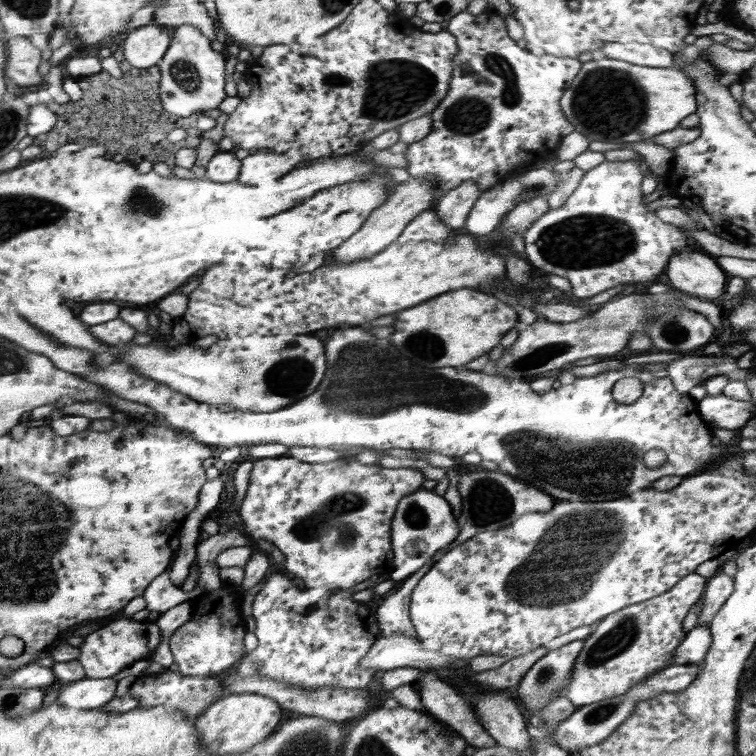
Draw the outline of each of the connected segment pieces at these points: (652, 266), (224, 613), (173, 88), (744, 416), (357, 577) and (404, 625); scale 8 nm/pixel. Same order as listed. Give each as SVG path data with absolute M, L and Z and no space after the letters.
M632 159L627 161L608 161L605 160L602 164L598 164L594 168L585 171L581 181L578 183L576 190L571 192L566 202L556 208L549 208L548 212L545 212L538 220L535 220L533 224L528 227L528 230L524 232L523 238L525 240L525 253L524 258L526 258L532 267L542 269L544 272L549 274L555 274L556 276L563 276L570 281L572 285L572 294L579 299L590 299L605 290L612 289L620 285L631 285L635 283L644 283L648 280L656 281L659 274L665 271L668 261L671 256L674 256L677 252L682 252L682 249L687 246L688 238L684 235L684 231L677 226L670 224L668 222L662 222L654 212L648 211L645 205L646 203L642 201L645 197L641 191L641 182L643 181L643 170L641 169L641 164L638 159Z
M226 583L219 589L206 591L200 597L190 599L190 620L175 630L169 640L173 661L178 664L178 672L182 675L208 677L224 670L230 673L239 660L247 655L244 647L244 635L247 633L246 618L240 611L244 592L240 589L239 584Z
M191 24L171 30L171 41L160 62L155 64L162 74L160 100L166 112L190 116L218 108L227 97L225 92L225 53L214 51L211 40Z
M706 395L699 402L701 417L711 427L737 431L743 428L753 417L755 411L751 403L737 400L726 395Z
M290 456L263 458L253 462L253 468L249 474L249 486L246 491L243 502L237 510L237 514L242 519L242 530L247 534L252 541L255 540L268 540L272 542L284 553L286 558L285 572L291 578L298 577L304 580L306 588L316 588L324 590L326 593L331 593L335 590L347 589L351 590L352 587L359 582L364 582L367 578L372 576L389 576L394 571L394 552L392 552L391 545L391 528L392 519L394 518L399 500L402 500L410 493L416 492L422 488L422 483L426 479L418 469L412 468L383 468L378 463L374 464L360 464L354 457L345 457L338 461L328 463L302 462L297 458Z
M431 560L427 561L422 569L414 572L379 602L376 610L377 623L384 637L392 633L404 633L407 637L417 636L409 615L411 594L418 581L430 571L432 566Z

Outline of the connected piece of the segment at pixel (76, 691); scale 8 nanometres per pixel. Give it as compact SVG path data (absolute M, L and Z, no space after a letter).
M88 678L72 681L70 685L61 688L58 695L60 704L74 704L67 708L82 710L100 709L115 697L117 681L112 678Z

